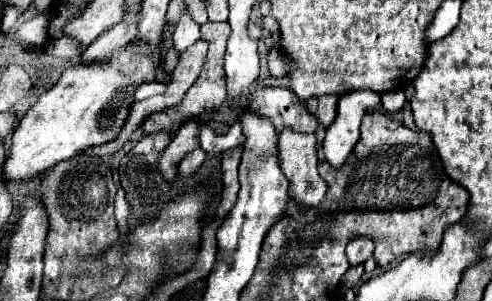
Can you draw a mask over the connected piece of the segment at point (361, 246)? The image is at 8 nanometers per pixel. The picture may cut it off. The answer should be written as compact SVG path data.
M367 237L354 238L349 241L345 252L351 266L365 263L369 257L373 257L375 243Z

